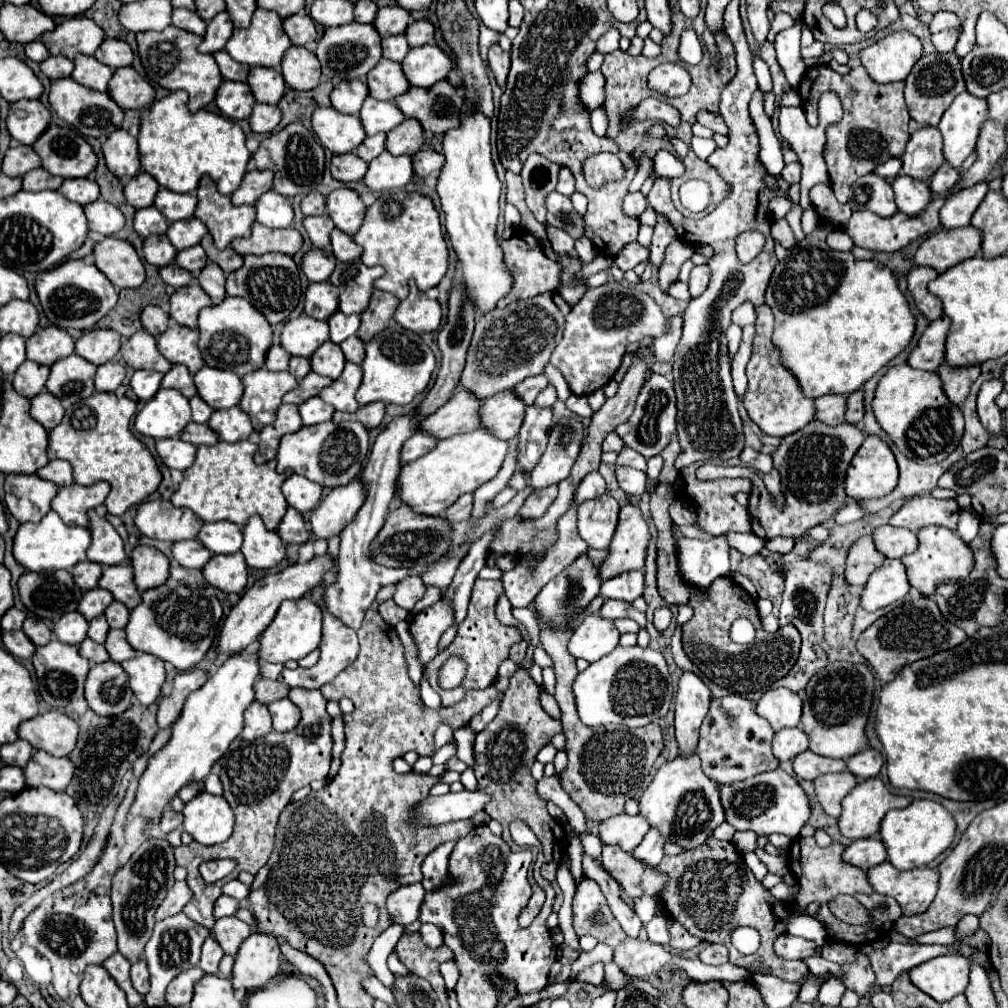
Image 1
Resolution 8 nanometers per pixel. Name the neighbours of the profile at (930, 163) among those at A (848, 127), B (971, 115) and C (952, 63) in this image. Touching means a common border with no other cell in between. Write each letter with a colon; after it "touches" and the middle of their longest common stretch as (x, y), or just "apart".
A: touches (905, 146)
B: touches (942, 142)
C: touches (928, 125)

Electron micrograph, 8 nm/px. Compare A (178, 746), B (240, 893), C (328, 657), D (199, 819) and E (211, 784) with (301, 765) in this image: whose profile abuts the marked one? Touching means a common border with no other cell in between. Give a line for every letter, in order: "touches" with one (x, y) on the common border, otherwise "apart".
A: touches (227, 748)
B: touches (224, 884)
C: touches (306, 688)
D: touches (232, 829)
E: touches (222, 785)

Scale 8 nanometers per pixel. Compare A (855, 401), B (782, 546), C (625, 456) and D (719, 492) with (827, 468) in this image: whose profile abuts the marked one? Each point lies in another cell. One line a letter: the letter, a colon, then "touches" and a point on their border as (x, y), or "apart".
A: touches (853, 423)
B: touches (782, 536)
C: apart
D: touches (750, 518)

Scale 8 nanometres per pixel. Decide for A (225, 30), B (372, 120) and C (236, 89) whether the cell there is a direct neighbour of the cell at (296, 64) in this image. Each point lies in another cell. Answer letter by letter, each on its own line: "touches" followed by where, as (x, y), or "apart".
A: apart
B: apart
C: apart

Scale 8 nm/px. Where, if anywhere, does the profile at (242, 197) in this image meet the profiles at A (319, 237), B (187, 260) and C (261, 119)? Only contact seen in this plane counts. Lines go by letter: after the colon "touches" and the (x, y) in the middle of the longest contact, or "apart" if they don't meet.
A: apart
B: apart
C: apart

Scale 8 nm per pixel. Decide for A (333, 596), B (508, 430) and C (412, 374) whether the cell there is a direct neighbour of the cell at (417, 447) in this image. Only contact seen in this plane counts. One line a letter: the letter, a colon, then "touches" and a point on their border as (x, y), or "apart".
A: touches (402, 446)
B: apart
C: apart

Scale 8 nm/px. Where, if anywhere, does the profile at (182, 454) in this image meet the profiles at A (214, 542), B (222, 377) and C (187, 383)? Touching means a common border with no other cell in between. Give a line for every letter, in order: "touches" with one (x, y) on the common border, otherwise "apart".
A: apart
B: apart
C: apart

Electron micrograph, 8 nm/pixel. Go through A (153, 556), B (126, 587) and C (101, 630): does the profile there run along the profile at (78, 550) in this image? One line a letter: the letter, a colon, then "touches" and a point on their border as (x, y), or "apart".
A: apart
B: apart
C: apart

